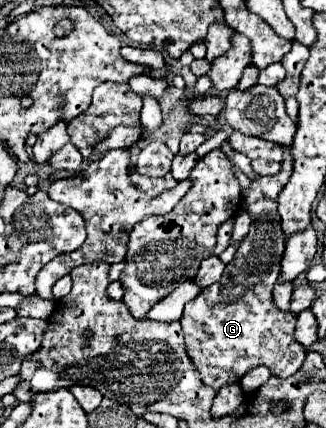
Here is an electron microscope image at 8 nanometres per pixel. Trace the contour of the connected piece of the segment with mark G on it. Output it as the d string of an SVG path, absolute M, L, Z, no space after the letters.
M283 147L285 159L281 163L281 171L277 175L260 177L259 181L253 181L247 191L241 191L243 195L243 209L249 211L251 215L251 229L247 237L243 239L241 247L237 249L233 261L225 267L221 279L209 287L205 287L199 297L189 301L185 305L183 317L181 317L181 327L185 333L185 349L195 365L195 369L201 375L201 381L215 391L219 391L225 383L237 383L249 369L257 365L265 365L271 369L273 375L277 377L291 377L303 363L305 359L305 347L297 343L293 331L295 331L295 317L289 313L283 313L275 307L273 303L273 287L275 281L279 279L281 273L281 255L285 251L285 235L279 225L279 215L277 215L277 195L285 187L291 175L291 147Z

